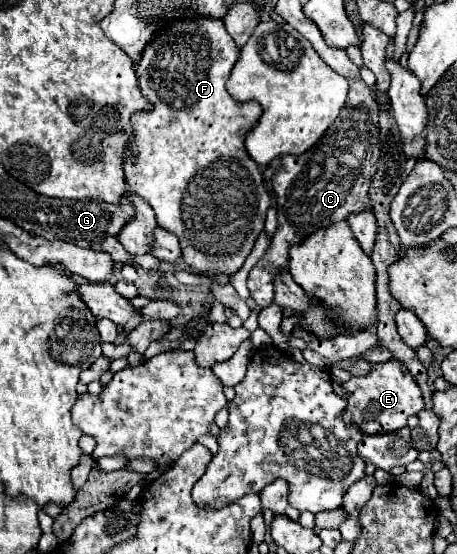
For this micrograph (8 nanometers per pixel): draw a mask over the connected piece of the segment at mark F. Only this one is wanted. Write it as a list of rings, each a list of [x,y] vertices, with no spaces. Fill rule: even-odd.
[[[184,19],[184,21],[174,21],[172,25],[168,25],[168,29],[162,29],[152,43],[148,45],[148,49],[144,49],[142,59],[140,59],[140,67],[136,67],[136,75],[138,75],[138,85],[144,93],[144,97],[154,105],[152,111],[140,111],[132,115],[132,127],[134,127],[134,137],[126,147],[126,159],[124,159],[124,171],[126,171],[126,183],[154,209],[156,215],[156,223],[158,227],[174,233],[180,241],[180,249],[182,249],[182,261],[186,265],[190,265],[192,269],[196,269],[196,273],[226,273],[226,275],[234,275],[242,263],[246,261],[246,257],[250,255],[256,237],[262,233],[264,229],[264,219],[266,219],[266,211],[270,207],[270,195],[266,193],[264,187],[264,179],[262,173],[258,171],[258,165],[248,157],[246,149],[244,149],[244,139],[248,135],[248,131],[252,131],[252,127],[256,125],[256,121],[262,115],[262,107],[256,101],[246,101],[246,103],[234,103],[232,97],[226,91],[226,81],[230,77],[230,71],[238,59],[240,51],[236,49],[236,43],[232,41],[232,37],[228,37],[222,19]]]

